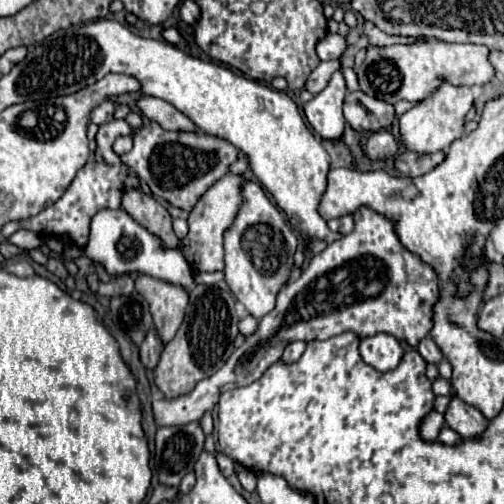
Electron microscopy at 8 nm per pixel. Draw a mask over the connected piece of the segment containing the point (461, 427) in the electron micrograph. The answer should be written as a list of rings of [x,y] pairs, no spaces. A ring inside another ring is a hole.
[[[451,395],[451,403],[445,411],[445,423],[461,437],[477,437],[487,427],[487,419],[475,407],[463,403],[457,395]]]

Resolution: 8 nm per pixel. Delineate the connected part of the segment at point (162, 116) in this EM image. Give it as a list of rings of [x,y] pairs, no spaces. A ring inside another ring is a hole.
[[[141,95],[137,99],[137,107],[147,119],[157,121],[163,129],[171,129],[171,131],[195,131],[197,129],[189,117],[185,117],[181,111],[177,111],[175,107],[171,107],[171,103],[163,99]]]

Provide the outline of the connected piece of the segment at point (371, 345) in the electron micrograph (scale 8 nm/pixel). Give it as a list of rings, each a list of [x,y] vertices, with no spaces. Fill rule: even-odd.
[[[379,333],[373,337],[363,337],[359,343],[359,353],[363,361],[377,371],[391,371],[399,365],[403,357],[403,347],[393,335]]]

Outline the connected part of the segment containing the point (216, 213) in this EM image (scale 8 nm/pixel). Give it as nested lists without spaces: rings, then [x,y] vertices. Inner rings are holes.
[[[227,173],[219,179],[219,183],[213,183],[201,195],[193,211],[189,213],[189,235],[181,241],[181,253],[185,255],[193,271],[223,271],[223,235],[231,229],[239,207],[243,205],[243,183],[243,175]]]

